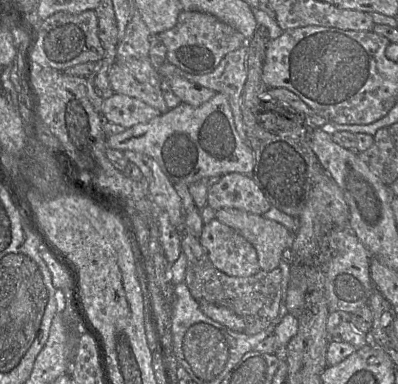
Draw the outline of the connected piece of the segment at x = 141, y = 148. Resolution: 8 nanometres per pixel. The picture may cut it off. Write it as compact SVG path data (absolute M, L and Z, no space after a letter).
M216 93L200 106L180 103L147 123L107 137L107 148L143 153L154 159L173 184L190 185L204 178L219 178L228 173L252 176L255 156L235 126L228 98Z

